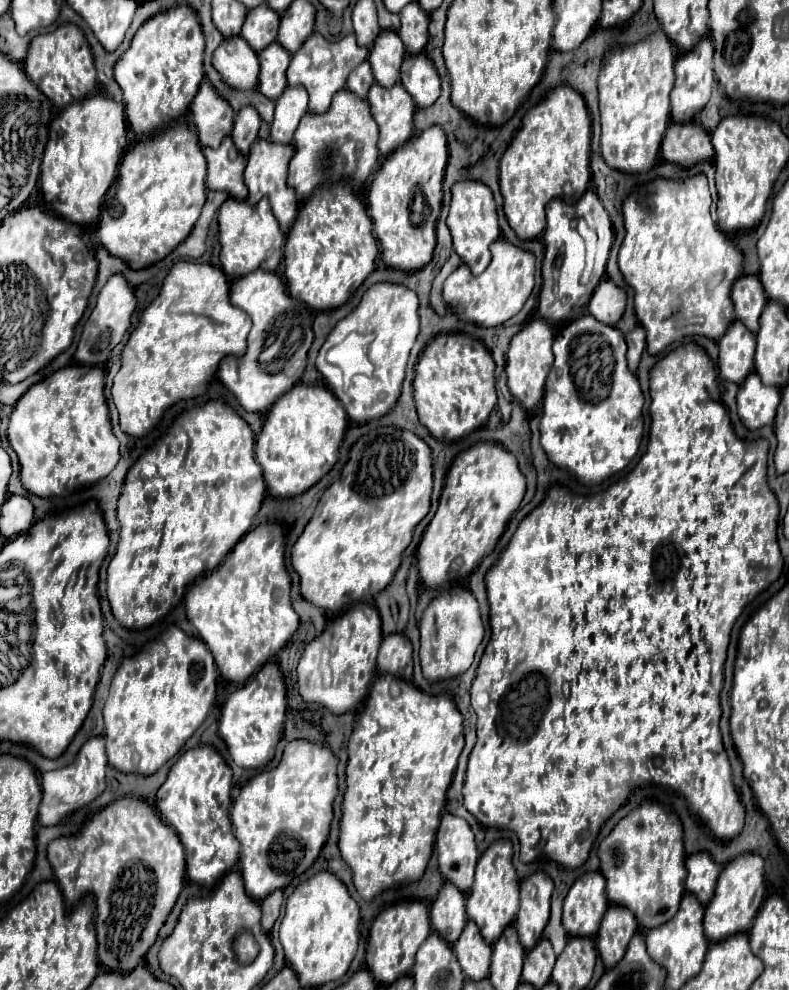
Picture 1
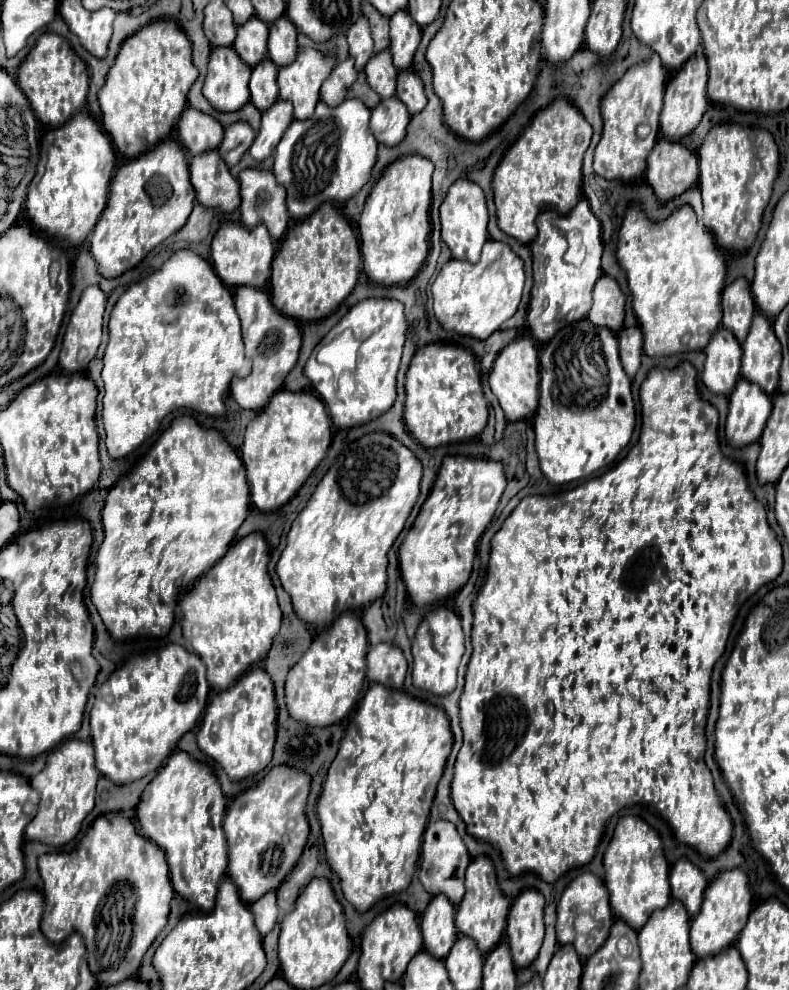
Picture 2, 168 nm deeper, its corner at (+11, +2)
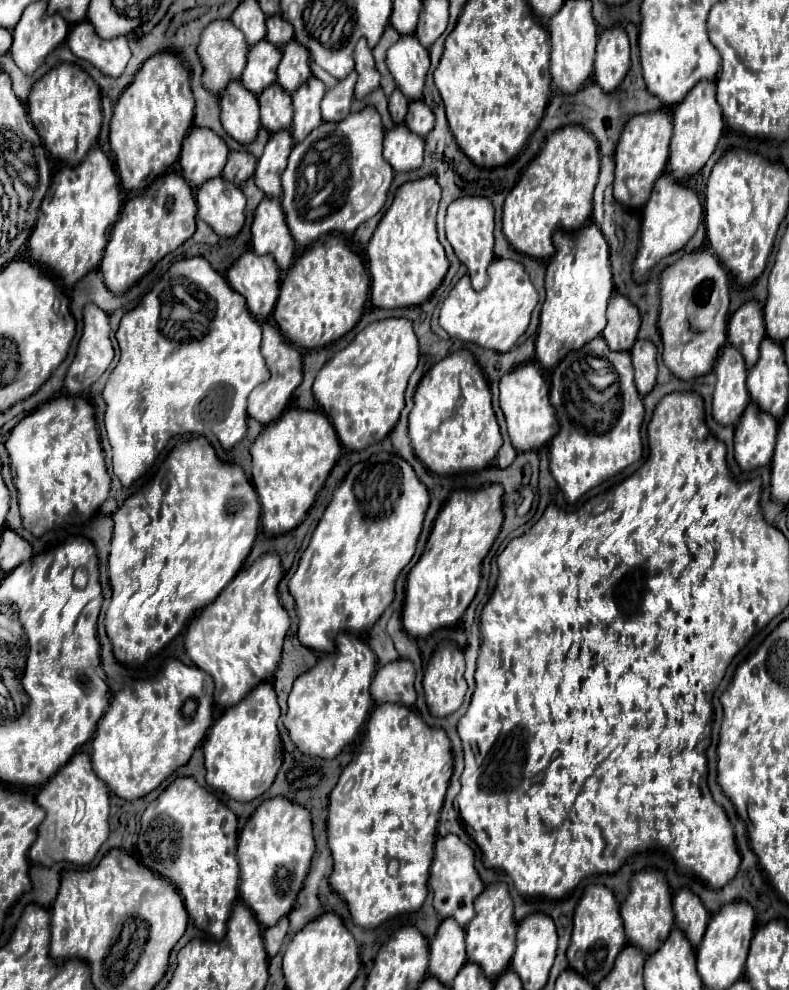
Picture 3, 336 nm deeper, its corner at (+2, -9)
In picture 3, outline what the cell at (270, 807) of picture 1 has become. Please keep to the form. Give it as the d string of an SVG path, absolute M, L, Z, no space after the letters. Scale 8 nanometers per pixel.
M276 796L264 800L248 818L240 832L236 852L240 864L240 896L260 924L272 926L292 910L314 852L312 820L306 808Z

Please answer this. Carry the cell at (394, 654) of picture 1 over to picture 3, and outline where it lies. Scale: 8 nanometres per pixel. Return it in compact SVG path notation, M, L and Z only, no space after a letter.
M394 660L378 668L372 680L372 696L376 702L394 702L412 706L416 702L414 692L414 666L410 660Z

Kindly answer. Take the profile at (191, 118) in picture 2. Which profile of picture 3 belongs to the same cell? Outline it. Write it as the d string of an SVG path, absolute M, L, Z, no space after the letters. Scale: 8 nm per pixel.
M192 128L180 152L182 176L194 188L204 180L220 176L228 152L228 146L224 140L220 140L220 136L216 136L216 132L208 132L206 128Z

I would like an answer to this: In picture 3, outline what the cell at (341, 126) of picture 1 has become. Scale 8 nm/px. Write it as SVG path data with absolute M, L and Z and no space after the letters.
M366 106L356 114L348 114L342 122L322 122L314 132L306 136L306 140L294 144L288 158L288 166L282 174L282 208L286 212L288 228L300 246L310 246L314 240L330 232L348 236L362 222L370 220L374 214L380 212L386 202L390 182L394 178L392 166L382 156L382 140L384 128L380 114L374 106Z

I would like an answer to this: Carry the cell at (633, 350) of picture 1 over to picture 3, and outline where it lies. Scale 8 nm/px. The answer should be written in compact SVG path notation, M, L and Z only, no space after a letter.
M636 340L630 350L636 372L636 388L640 396L648 394L656 382L656 354L656 346L650 340Z

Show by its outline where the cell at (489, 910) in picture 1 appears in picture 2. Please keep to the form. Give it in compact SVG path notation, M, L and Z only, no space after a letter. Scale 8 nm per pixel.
M477 857L471 861L471 869L467 869L467 873L465 873L465 889L467 889L467 893L457 907L455 925L461 935L471 937L477 943L479 951L483 955L487 955L503 939L505 925L507 925L507 909L509 909L511 901L501 893L501 889L497 885L497 875L495 875L493 863L487 857Z

